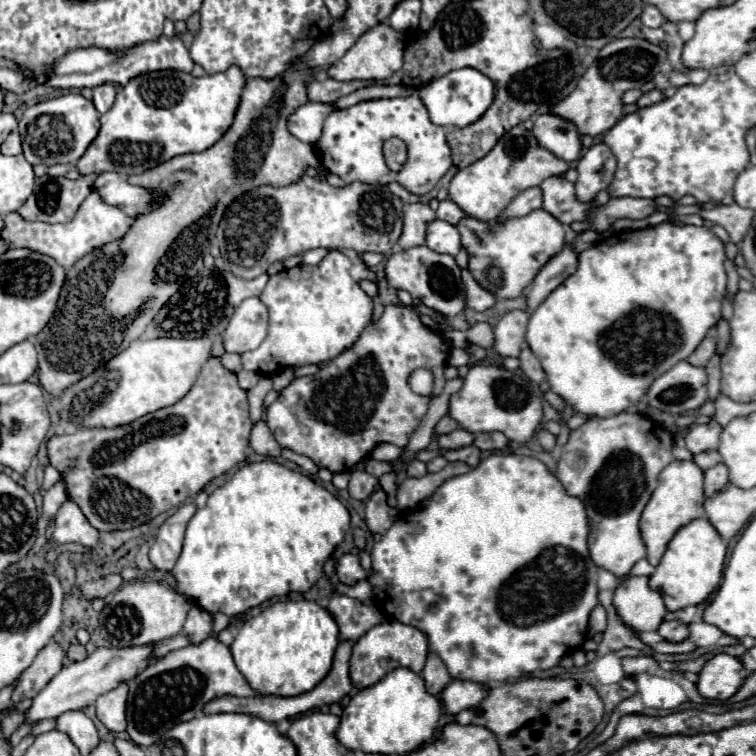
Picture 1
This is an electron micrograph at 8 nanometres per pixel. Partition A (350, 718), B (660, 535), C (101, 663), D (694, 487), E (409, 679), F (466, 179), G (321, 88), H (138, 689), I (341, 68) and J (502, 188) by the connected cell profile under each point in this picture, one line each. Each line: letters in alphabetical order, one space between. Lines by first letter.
A E
B D
C
F J
G
H
I

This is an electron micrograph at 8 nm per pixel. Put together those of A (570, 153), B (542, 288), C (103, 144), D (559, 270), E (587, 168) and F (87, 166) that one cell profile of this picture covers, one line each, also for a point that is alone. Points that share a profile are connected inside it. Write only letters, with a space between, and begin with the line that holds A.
A
B D
C F
E

